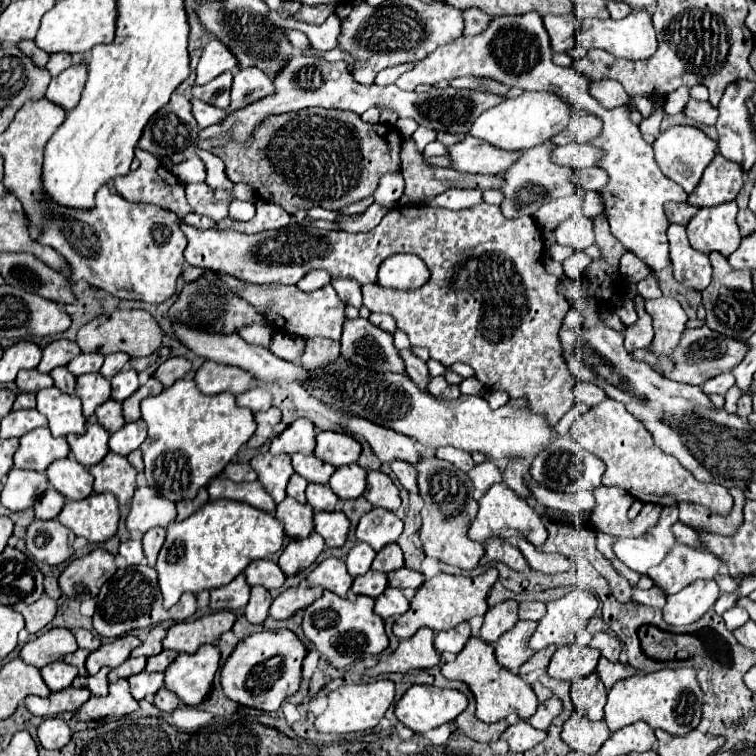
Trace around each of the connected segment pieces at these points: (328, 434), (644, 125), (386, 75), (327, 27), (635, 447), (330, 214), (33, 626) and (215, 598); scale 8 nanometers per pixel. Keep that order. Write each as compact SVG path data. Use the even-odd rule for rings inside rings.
M323 431L317 435L317 447L313 455L325 463L335 467L355 463L361 455L361 445L347 433L337 431Z
M657 111L657 113L653 113L649 119L643 119L641 121L641 125L639 125L639 129L643 131L643 133L651 133L651 135L659 135L659 125L661 125L661 119L663 119L663 111Z
M399 65L399 67L383 69L383 71L377 73L377 83L379 83L379 79L381 79L381 81L385 79L387 85L391 85L391 83L395 83L395 79L397 79L401 73L405 73L405 71L409 71L409 69L413 69L413 65Z
M271 11L271 21L275 25L281 25L281 28L284 29L303 31L309 37L311 45L319 51L331 51L337 47L337 37L339 37L339 29L341 29L341 19L337 15L331 15L325 23L317 25L317 29L315 29L315 25L298 22L294 18L285 19L275 11Z
M603 401L589 409L581 419L573 423L571 435L583 449L605 461L607 473L603 475L603 485L617 485L641 503L665 507L677 505L679 501L691 501L705 505L719 515L727 515L733 507L733 499L725 487L693 479L693 475L689 475L689 471L685 471L685 467L681 467L673 455L657 449L651 433L643 427L641 421L627 413L625 405L619 401Z
M312 207L307 211L306 218L310 220L334 221L338 211L325 210L322 207Z
M41 595L35 603L27 605L27 603L17 603L13 605L15 611L19 611L25 619L25 629L35 635L37 631L41 631L47 623L53 621L55 617L55 611L57 611L57 603L55 599L47 597L47 595Z
M237 575L229 585L217 587L211 591L209 607L215 611L231 611L231 609L241 609L249 601L249 585L245 581L245 575Z

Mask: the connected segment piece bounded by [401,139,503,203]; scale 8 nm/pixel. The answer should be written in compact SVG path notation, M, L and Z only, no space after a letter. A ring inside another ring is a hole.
M405 139L401 143L401 173L405 177L405 195L417 203L417 201L427 201L427 199L433 199L441 193L445 193L447 189L453 189L453 187L461 187L461 189L497 189L501 187L501 179L499 175L469 175L469 173L457 173L455 169L447 167L447 169L441 169L441 167L429 167L423 159L423 155L415 149L415 143L413 139Z

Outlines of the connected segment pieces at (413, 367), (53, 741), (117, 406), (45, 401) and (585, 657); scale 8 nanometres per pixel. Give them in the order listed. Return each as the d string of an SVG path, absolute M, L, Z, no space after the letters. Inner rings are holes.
M401 349L399 355L401 355L403 363L405 363L405 373L413 379L413 383L417 383L417 387L421 387L425 391L427 389L427 381L429 381L429 371L427 371L425 361L415 357L409 349Z
M55 717L55 719L45 719L39 725L37 735L39 735L41 747L45 747L45 749L61 749L71 741L73 731L69 729L69 725L63 719Z
M113 399L105 401L103 405L99 405L95 409L95 417L97 417L97 423L101 427L105 427L109 433L115 433L117 429L121 429L125 425L121 403L119 401L113 401Z
M49 387L37 393L37 411L49 421L49 429L55 437L69 433L85 433L85 415L81 413L81 401L75 395L67 395L57 387Z
M577 643L559 647L551 657L547 675L559 681L577 681L585 675L591 675L599 661L599 651L591 647L581 647Z

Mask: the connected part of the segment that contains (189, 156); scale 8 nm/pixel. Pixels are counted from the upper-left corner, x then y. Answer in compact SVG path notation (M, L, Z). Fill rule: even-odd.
M192 145L183 151L183 153L185 160L183 163L179 163L179 165L173 165L173 167L171 167L171 173L173 173L183 185L205 181L205 165L203 165L203 161L197 157L195 146Z

